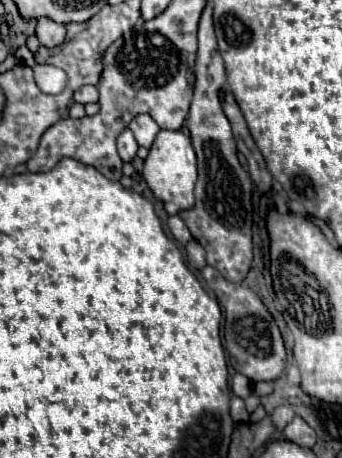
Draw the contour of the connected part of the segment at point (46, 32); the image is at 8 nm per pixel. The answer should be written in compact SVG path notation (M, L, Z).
M42 16L42 18L38 18L38 24L36 24L36 36L38 36L42 46L56 48L66 38L66 26Z

